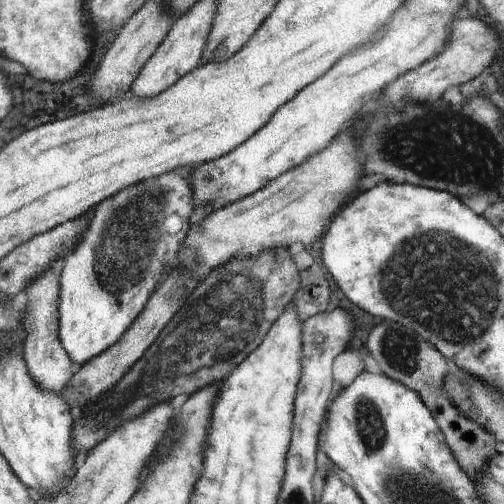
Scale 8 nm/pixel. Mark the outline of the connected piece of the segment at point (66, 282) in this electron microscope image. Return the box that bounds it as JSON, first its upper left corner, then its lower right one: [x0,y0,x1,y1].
[59,165,195,365]

